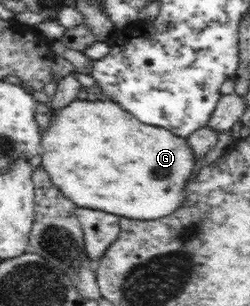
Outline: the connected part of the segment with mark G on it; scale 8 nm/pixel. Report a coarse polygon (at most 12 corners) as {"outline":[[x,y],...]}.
{"outline":[[75,100],[42,164],[77,207],[177,211],[187,139],[111,100]]}

